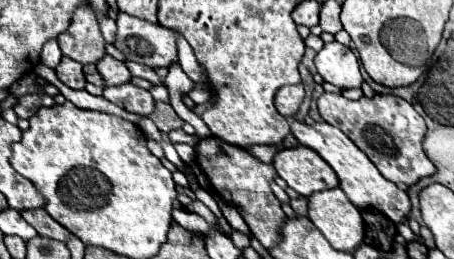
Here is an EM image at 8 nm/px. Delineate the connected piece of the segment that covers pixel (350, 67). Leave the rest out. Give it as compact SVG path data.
M339 41L323 45L323 49L315 55L315 67L317 67L317 73L325 81L329 81L341 89L361 87L361 83L363 83L363 77L359 71L359 61L357 61L355 53Z

